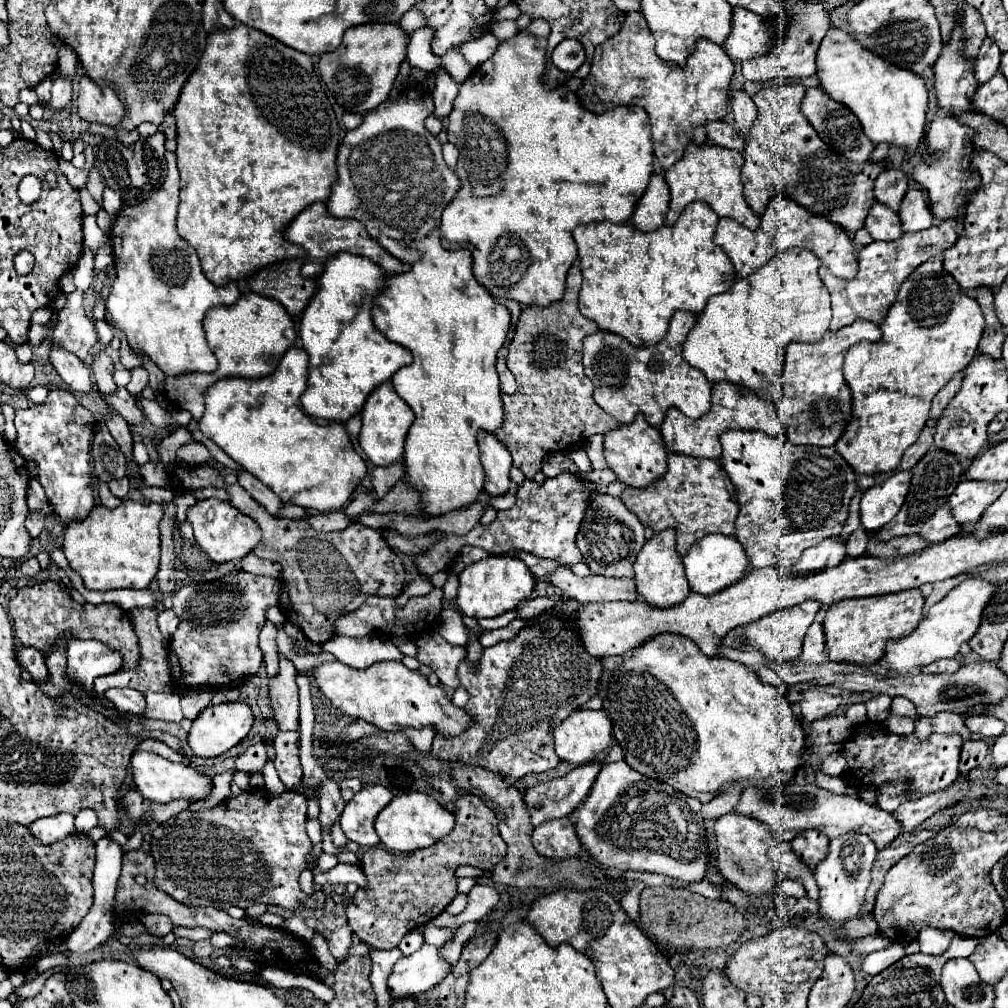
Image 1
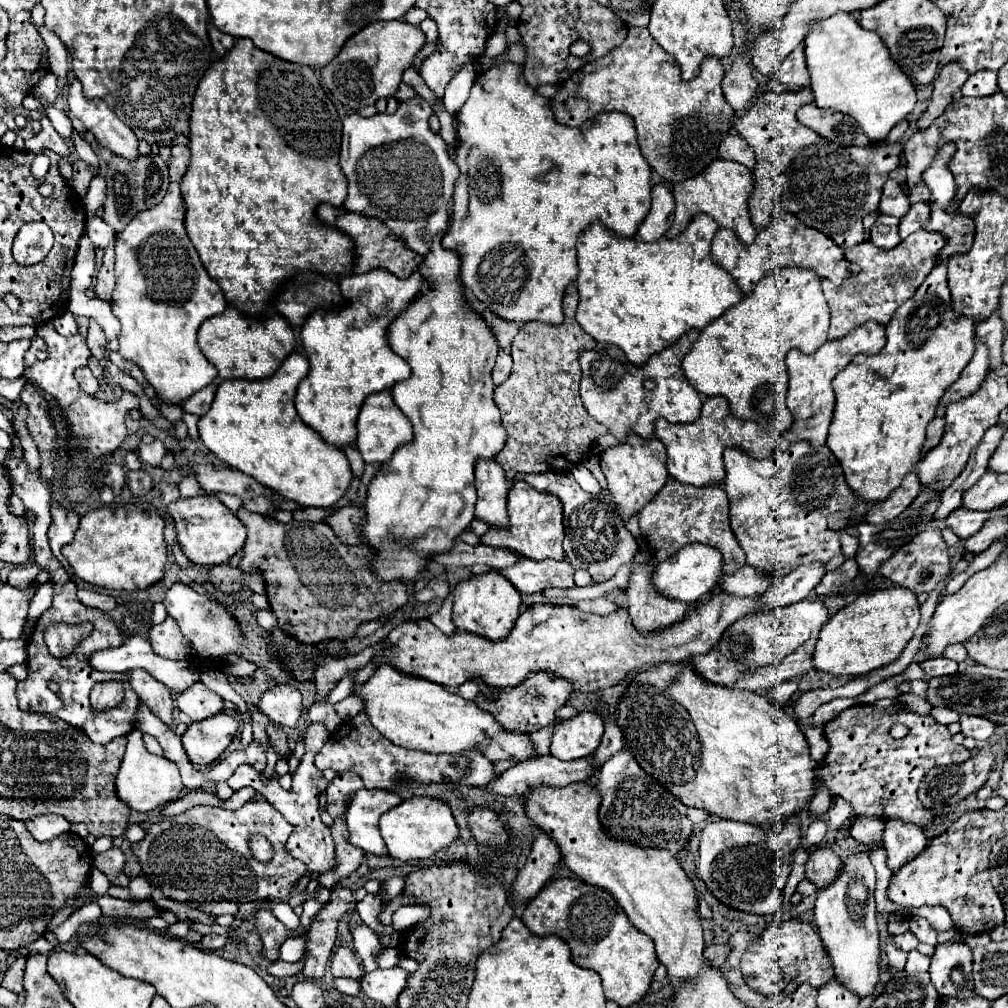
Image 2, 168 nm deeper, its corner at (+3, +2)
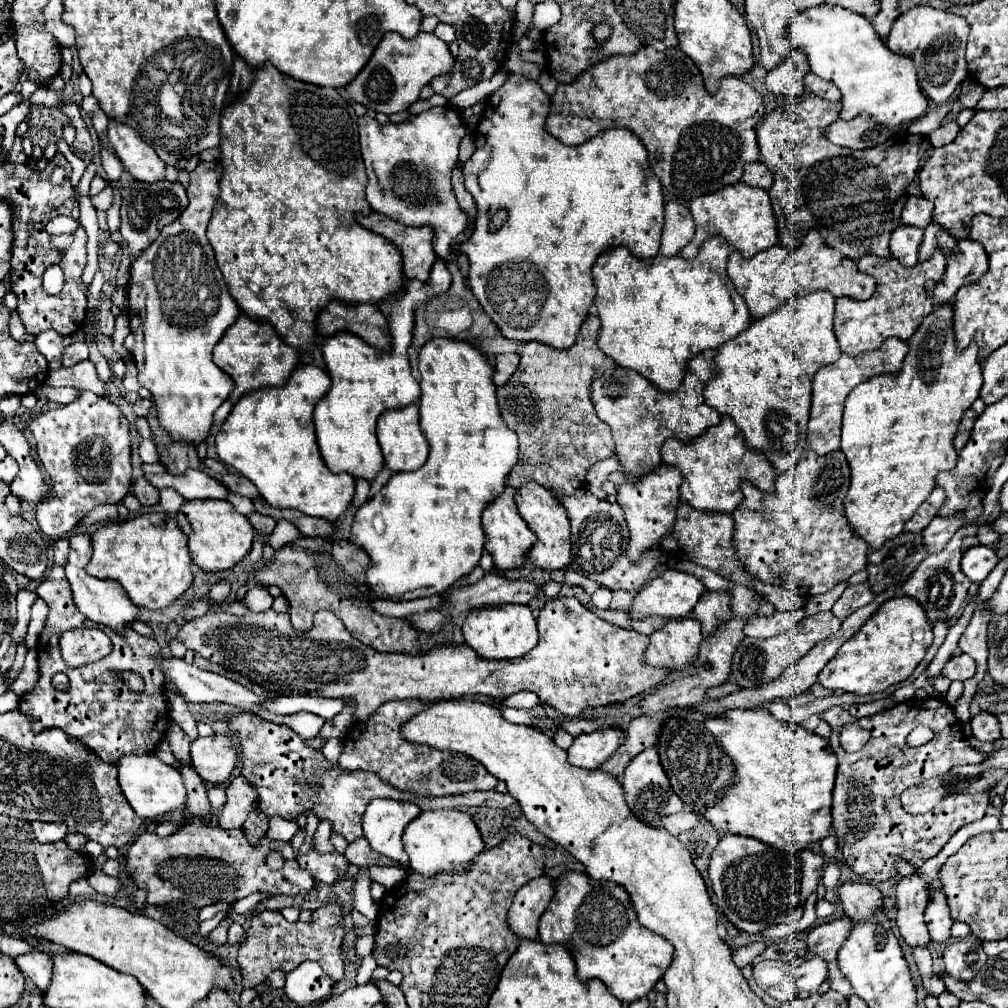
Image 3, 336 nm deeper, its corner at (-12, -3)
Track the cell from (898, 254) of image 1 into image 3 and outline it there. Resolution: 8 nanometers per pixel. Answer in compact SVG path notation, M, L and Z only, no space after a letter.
M943 252L933 254L931 260L917 264L913 268L901 266L899 260L893 256L879 258L879 256L863 256L859 260L859 272L869 274L877 282L875 294L865 302L853 302L851 298L839 298L835 306L835 336L839 340L839 346L849 356L859 356L867 350L879 348L887 338L899 338L909 340L925 316L933 312L931 302L927 302L925 282L935 280L941 282L947 258Z

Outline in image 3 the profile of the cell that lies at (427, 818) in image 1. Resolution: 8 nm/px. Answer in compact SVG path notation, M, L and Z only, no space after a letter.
M427 810L421 812L405 830L403 844L409 854L409 868L419 872L425 878L433 878L435 874L447 872L463 872L467 870L475 858L485 850L481 832L473 822L471 814L461 810Z

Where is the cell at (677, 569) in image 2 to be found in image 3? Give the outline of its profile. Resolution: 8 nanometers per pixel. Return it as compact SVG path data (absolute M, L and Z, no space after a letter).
M665 570L659 578L649 580L633 598L631 606L629 606L629 616L635 620L645 620L649 616L663 616L663 618L683 618L687 614L691 614L691 610L695 608L695 602L701 598L701 594L705 592L705 586L689 574L677 572L677 570Z

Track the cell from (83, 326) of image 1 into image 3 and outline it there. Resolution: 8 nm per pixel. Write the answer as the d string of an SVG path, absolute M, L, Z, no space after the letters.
M81 392L81 396L67 404L53 410L47 410L31 420L29 424L33 446L39 458L39 464L43 466L49 482L49 494L35 506L35 520L39 524L39 530L49 538L61 538L67 536L75 524L83 520L95 506L101 504L119 504L127 494L131 486L131 436L129 436L129 422L119 412L115 404L111 404L107 398L97 396L93 392Z

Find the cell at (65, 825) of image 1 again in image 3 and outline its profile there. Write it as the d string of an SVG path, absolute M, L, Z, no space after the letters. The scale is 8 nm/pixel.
M31 822L31 828L35 832L35 838L39 842L59 842L67 834L67 826L61 822Z

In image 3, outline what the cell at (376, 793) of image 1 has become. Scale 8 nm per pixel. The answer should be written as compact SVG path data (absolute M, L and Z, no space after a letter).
M373 800L367 806L363 816L363 832L371 848L383 856L389 856L403 866L409 864L407 852L403 848L401 836L405 826L421 814L419 806L413 802L395 802L395 800Z

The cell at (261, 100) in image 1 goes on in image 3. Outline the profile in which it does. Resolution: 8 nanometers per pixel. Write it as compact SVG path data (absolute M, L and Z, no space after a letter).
M265 64L255 72L255 82L251 84L251 90L239 98L239 102L231 102L231 106L223 112L221 122L221 164L223 164L223 176L221 176L221 194L213 208L213 218L207 228L207 238L215 250L217 266L225 276L225 282L229 286L231 296L239 304L239 308L251 318L269 322L279 336L293 348L311 352L311 346L317 342L317 316L319 310L323 310L331 300L343 302L343 304L371 304L377 306L389 296L397 296L399 290L405 286L403 276L403 260L399 254L399 248L393 246L387 238L365 230L357 220L355 214L371 214L371 206L365 200L365 186L367 186L367 174L359 150L359 134L357 134L357 114L353 108L341 98L339 90L335 88L319 88L313 84L305 84L299 80L293 80L285 74L281 74L273 64Z

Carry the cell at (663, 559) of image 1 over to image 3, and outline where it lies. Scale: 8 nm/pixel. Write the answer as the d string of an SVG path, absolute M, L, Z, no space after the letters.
M689 618L669 620L661 630L651 634L651 644L645 650L643 664L681 672L695 664L699 656L699 644L699 622Z

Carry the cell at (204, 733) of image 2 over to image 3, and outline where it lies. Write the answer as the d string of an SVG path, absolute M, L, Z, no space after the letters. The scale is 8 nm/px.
M223 734L197 738L191 744L191 762L205 782L223 784L235 768L237 746L233 746L231 736Z

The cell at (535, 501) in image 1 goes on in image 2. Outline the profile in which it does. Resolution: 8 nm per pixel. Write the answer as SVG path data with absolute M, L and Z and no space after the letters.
M516 481L508 493L508 519L510 519L508 527L490 527L484 533L482 543L492 545L492 547L514 549L516 553L528 559L536 559L536 561L542 561L542 559L564 561L566 559L564 549L562 549L564 509L556 495L540 493L532 489L526 481Z

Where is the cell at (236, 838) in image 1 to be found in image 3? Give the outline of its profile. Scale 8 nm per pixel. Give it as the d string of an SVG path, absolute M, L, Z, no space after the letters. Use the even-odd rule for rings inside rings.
M213 818L207 826L191 822L177 834L159 838L157 834L141 834L127 852L125 870L137 888L147 890L149 904L189 902L195 908L203 908L215 902L233 904L253 892L263 894L307 894L315 888L315 880L295 860L295 850L289 842L273 842L263 838L259 848L253 848L243 830L221 830ZM277 850L283 854L283 868L271 870L267 866L267 854Z

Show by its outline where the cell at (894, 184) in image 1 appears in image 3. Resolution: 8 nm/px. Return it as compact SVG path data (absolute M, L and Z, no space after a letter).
M909 196L903 212L901 212L901 222L905 226L915 226L915 228L925 228L931 224L931 212L933 212L933 202L923 198L923 196Z

